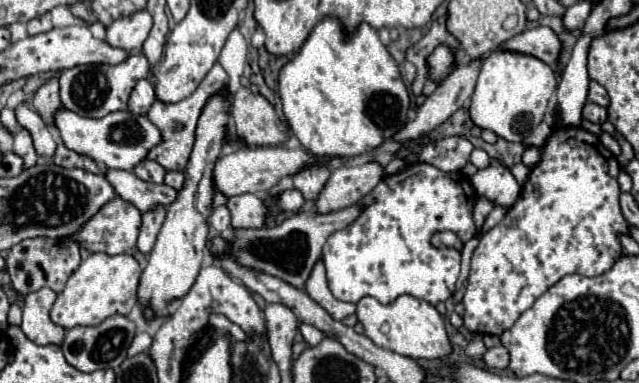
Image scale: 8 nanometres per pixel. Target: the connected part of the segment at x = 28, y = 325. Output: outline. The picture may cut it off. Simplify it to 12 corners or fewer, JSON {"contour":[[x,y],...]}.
{"contour":[[52,289],[24,297],[22,331],[38,345],[62,345],[64,327],[52,323]]}

